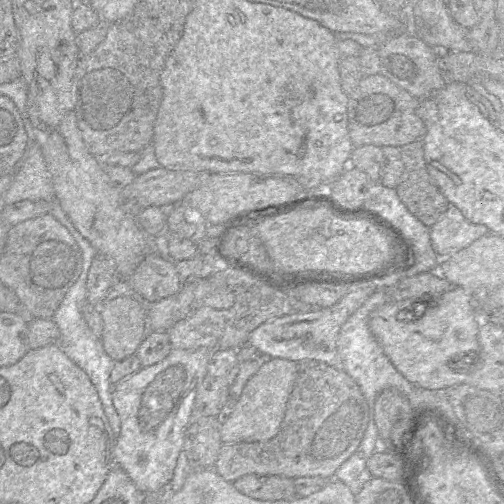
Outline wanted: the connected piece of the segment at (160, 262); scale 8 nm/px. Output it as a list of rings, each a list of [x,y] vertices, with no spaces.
[[[158,253],[148,254],[126,281],[150,303],[176,294],[183,286],[175,262],[163,259]]]

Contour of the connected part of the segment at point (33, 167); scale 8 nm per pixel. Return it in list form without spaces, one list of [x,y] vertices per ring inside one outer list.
[[[36,139],[26,161],[17,170],[11,185],[3,195],[5,205],[23,200],[55,200],[52,176]]]

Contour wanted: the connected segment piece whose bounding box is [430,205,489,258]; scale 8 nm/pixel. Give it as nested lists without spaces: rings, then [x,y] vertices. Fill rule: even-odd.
[[[453,205],[430,227],[432,248],[441,258],[450,257],[487,233],[486,226],[469,222]]]

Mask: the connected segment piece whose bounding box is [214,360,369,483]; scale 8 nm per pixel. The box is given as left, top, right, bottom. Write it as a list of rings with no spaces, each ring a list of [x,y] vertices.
[[[302,360],[297,362],[297,376],[289,395],[286,410],[278,433],[268,441],[238,442],[221,446],[214,470],[226,481],[235,482],[240,477],[249,474],[260,476],[283,476],[286,478],[321,477],[334,479],[336,470],[356,451],[360,445],[369,422],[369,406],[357,383],[342,369],[337,369],[317,360]]]

